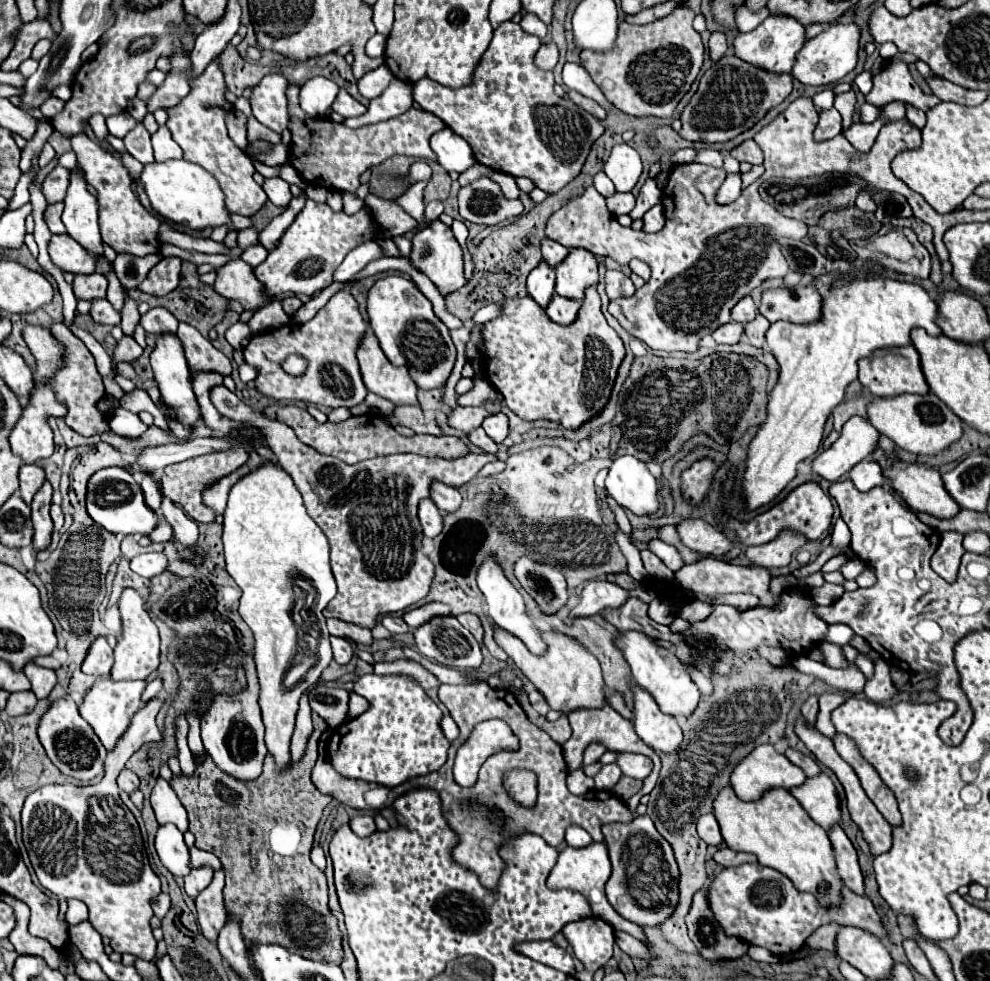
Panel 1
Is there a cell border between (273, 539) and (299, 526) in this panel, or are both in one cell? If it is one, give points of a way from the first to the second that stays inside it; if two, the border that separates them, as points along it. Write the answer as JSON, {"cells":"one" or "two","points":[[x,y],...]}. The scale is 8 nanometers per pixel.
{"cells":"one","points":[[286,538]]}

